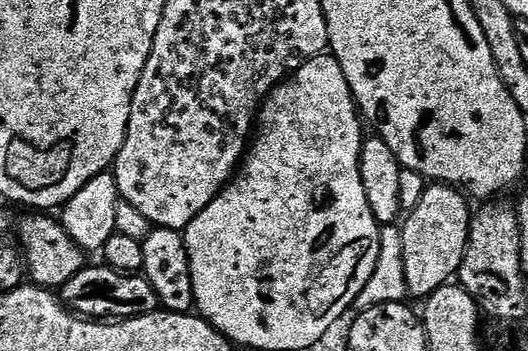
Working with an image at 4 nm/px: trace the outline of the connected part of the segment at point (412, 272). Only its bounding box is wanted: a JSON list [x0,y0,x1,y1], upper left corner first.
[401,183,472,300]

